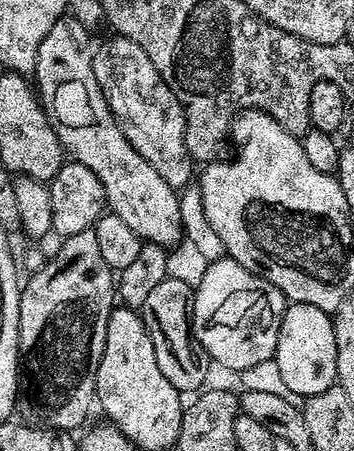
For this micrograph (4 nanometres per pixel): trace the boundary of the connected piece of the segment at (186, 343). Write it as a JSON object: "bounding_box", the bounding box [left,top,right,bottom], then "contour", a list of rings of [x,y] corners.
{"bounding_box":[142,274,209,394],"contour":[[[172,274],[167,280],[154,286],[154,291],[147,296],[142,309],[150,342],[154,342],[154,358],[158,358],[158,370],[162,370],[166,382],[170,382],[170,386],[174,386],[182,394],[199,393],[209,383],[209,358],[192,335],[193,295],[193,285],[188,285],[186,281],[179,280],[176,274]]]}

